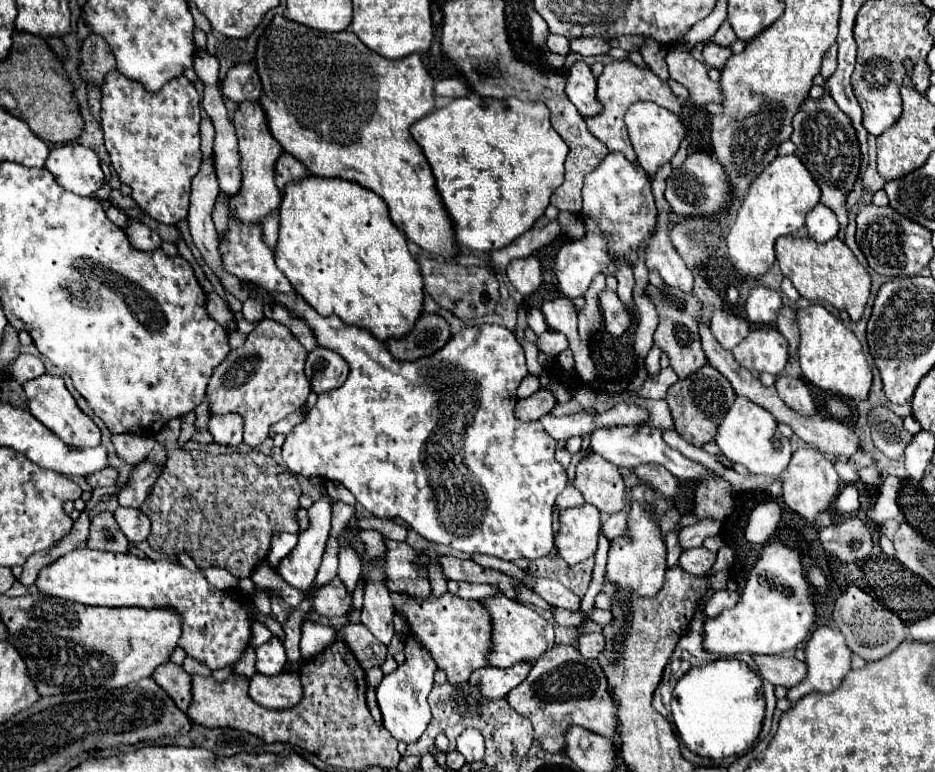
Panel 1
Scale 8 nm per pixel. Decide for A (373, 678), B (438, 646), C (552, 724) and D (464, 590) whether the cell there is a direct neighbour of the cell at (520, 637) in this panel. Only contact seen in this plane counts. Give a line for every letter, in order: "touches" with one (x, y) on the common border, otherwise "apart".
A: apart
B: touches (490, 628)
C: touches (545, 652)
D: touches (488, 596)

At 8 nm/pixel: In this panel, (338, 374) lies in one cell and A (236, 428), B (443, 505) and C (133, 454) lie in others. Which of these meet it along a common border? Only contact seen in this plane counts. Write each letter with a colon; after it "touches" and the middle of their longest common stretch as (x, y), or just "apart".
A: apart
B: touches (344, 360)
C: apart

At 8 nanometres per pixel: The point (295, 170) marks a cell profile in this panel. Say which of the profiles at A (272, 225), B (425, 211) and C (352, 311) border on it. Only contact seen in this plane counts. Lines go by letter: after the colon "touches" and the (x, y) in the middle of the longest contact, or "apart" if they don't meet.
A: apart
B: touches (298, 160)
C: touches (294, 182)

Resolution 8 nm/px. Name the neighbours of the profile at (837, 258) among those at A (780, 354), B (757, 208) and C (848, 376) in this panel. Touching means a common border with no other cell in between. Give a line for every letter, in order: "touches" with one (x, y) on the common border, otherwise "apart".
A: apart
B: touches (776, 241)
C: touches (820, 302)

